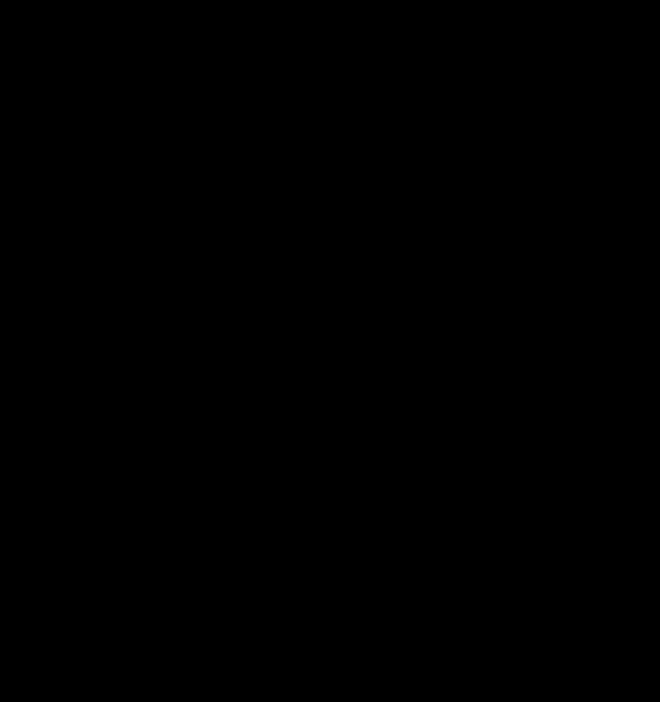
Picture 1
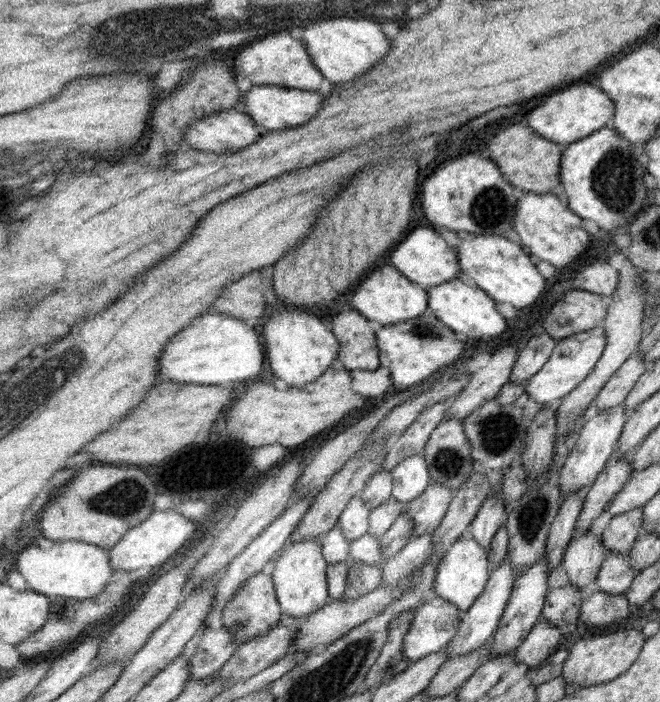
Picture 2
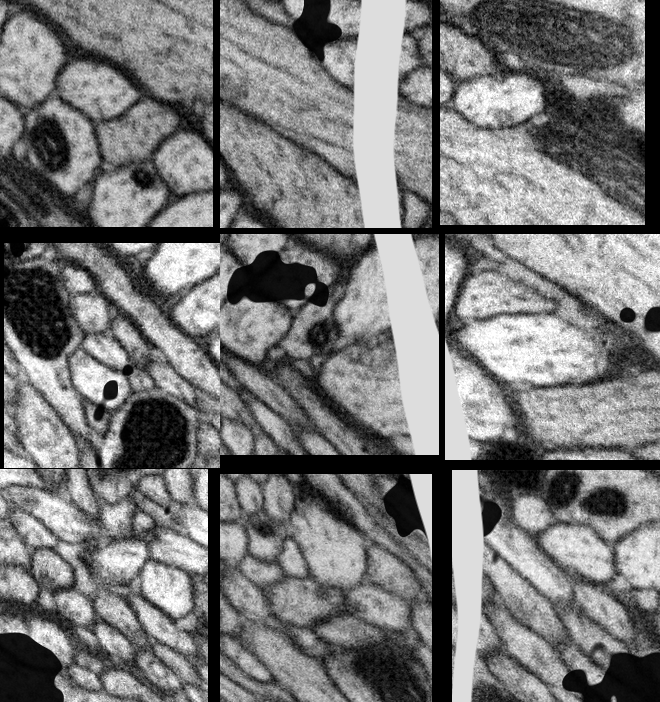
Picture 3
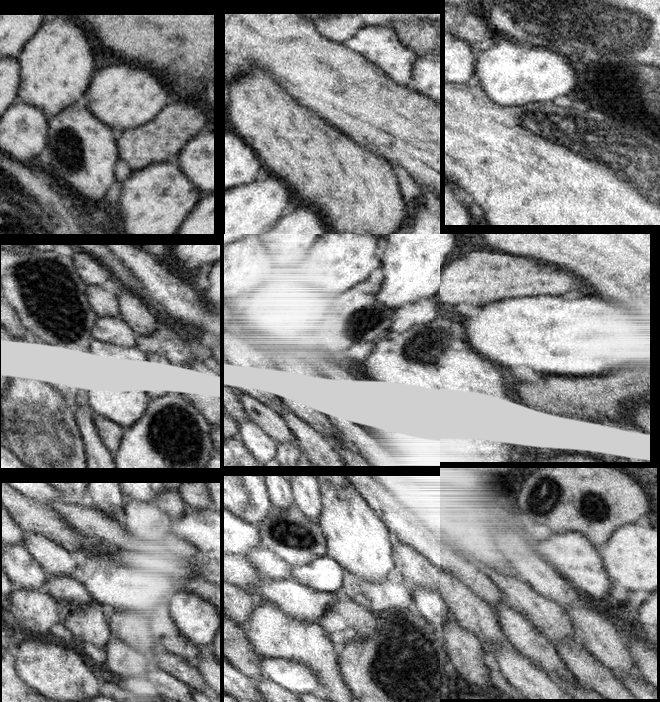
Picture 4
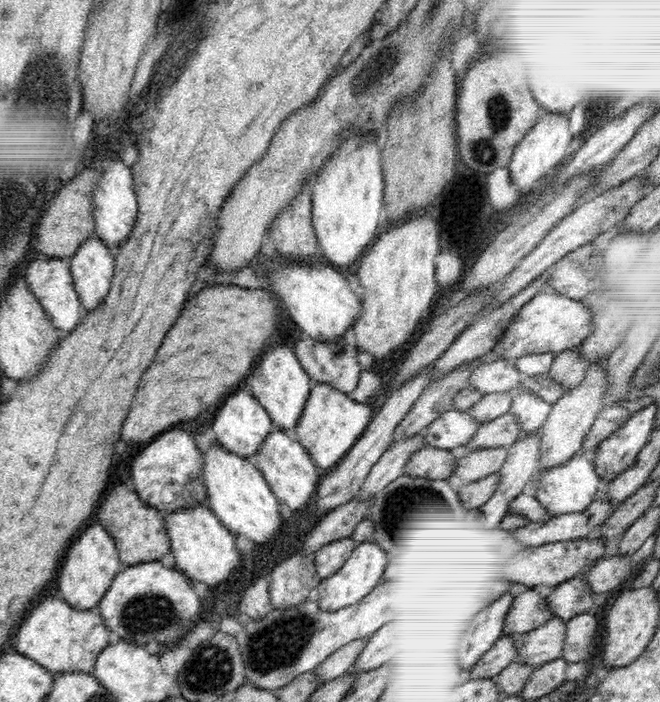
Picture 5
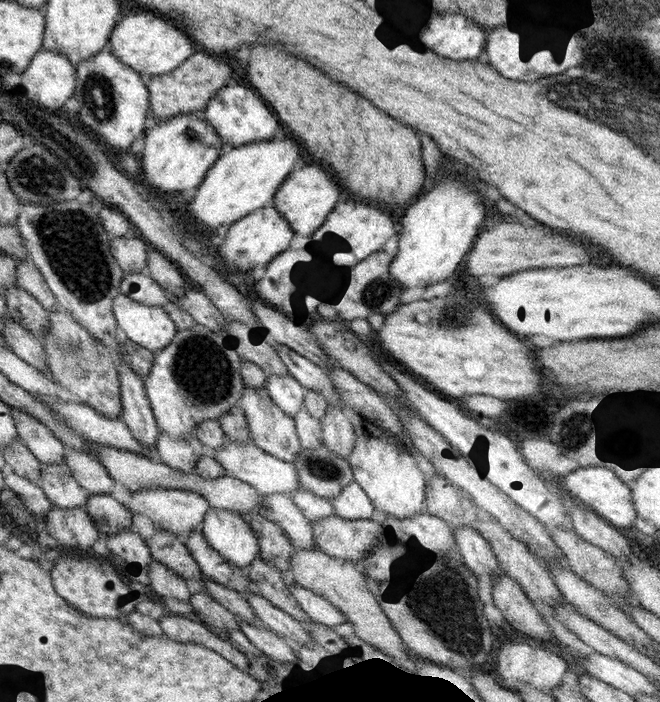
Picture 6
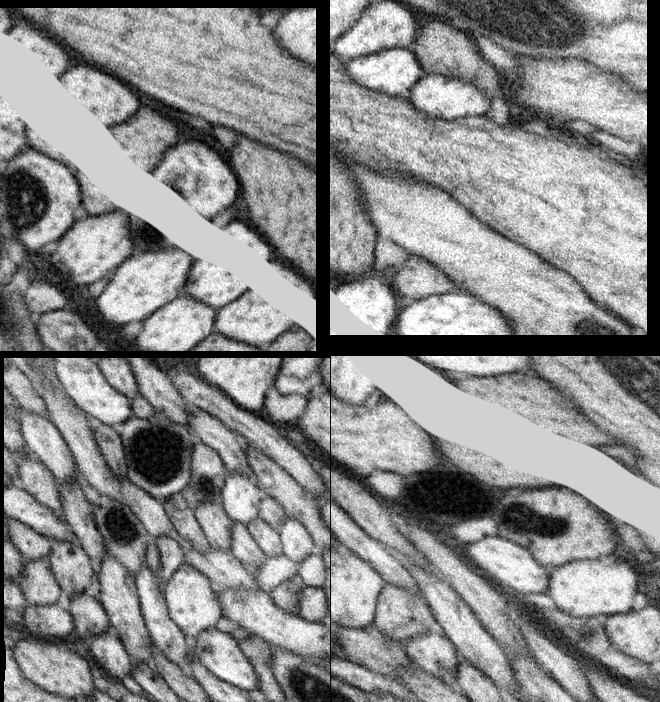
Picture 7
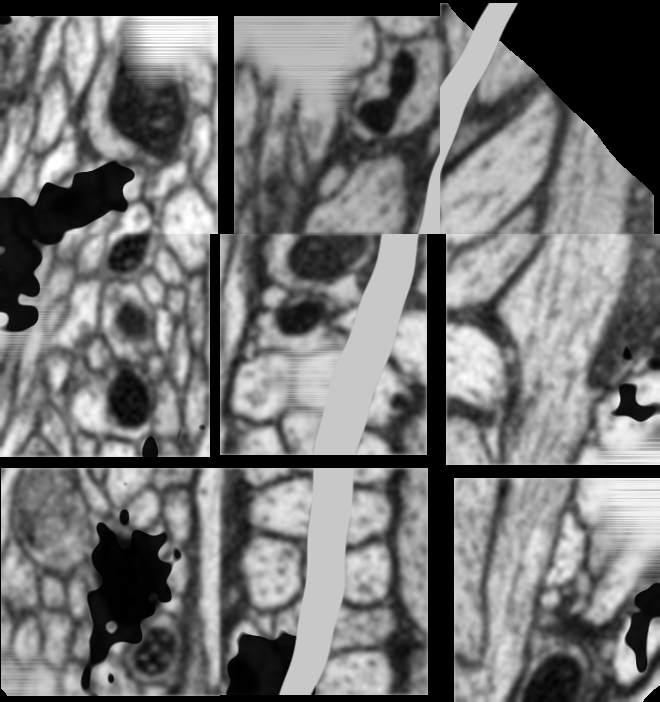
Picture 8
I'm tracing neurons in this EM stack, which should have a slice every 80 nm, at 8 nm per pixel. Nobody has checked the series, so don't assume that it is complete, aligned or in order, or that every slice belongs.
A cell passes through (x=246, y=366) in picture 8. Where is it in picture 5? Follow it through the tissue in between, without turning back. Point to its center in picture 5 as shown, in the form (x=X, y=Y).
(x=332, y=423)

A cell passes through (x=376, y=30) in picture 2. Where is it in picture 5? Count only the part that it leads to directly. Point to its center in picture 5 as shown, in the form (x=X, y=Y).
(x=24, y=335)

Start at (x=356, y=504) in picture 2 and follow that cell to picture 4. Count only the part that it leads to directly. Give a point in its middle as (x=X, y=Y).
(x=307, y=497)

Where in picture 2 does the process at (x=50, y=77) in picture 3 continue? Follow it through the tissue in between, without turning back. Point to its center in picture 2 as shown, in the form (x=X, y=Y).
(x=643, y=92)

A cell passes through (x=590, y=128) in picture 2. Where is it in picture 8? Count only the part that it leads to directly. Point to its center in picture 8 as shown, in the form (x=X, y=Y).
(x=355, y=684)

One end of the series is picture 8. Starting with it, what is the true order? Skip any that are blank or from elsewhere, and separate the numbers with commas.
8, 4, 6, 3, 5, 7, 2

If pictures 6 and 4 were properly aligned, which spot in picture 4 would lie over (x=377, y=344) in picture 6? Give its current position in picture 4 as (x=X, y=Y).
(x=352, y=374)

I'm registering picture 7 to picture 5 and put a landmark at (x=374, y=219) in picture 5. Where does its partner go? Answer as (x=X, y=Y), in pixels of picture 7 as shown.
(x=471, y=370)

